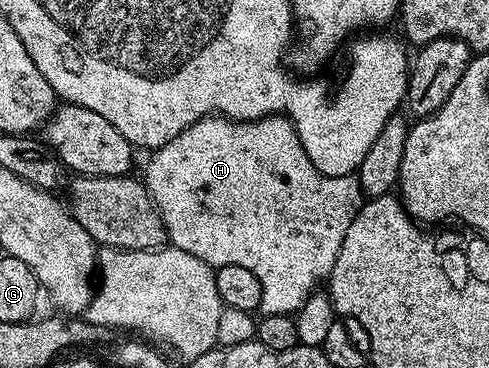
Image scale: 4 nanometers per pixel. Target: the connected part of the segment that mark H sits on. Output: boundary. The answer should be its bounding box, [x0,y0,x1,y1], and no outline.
[144,114,364,316]

